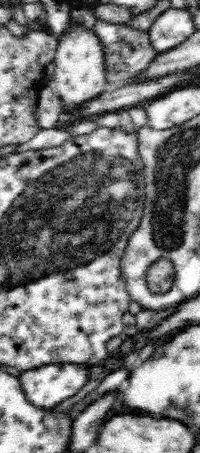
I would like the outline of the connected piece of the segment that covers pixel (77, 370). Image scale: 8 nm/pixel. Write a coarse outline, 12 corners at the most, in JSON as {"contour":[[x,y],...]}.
{"contour":[[47,364],[17,377],[29,404],[50,410],[79,392],[90,368]]}

